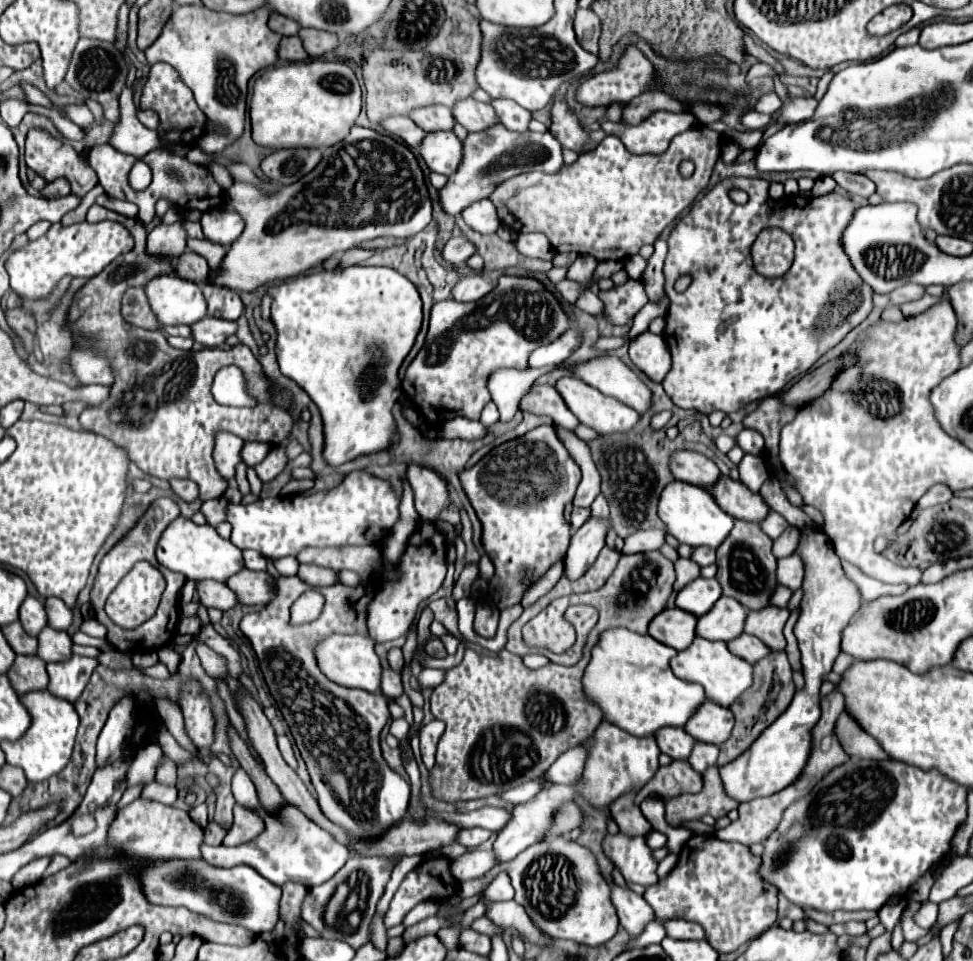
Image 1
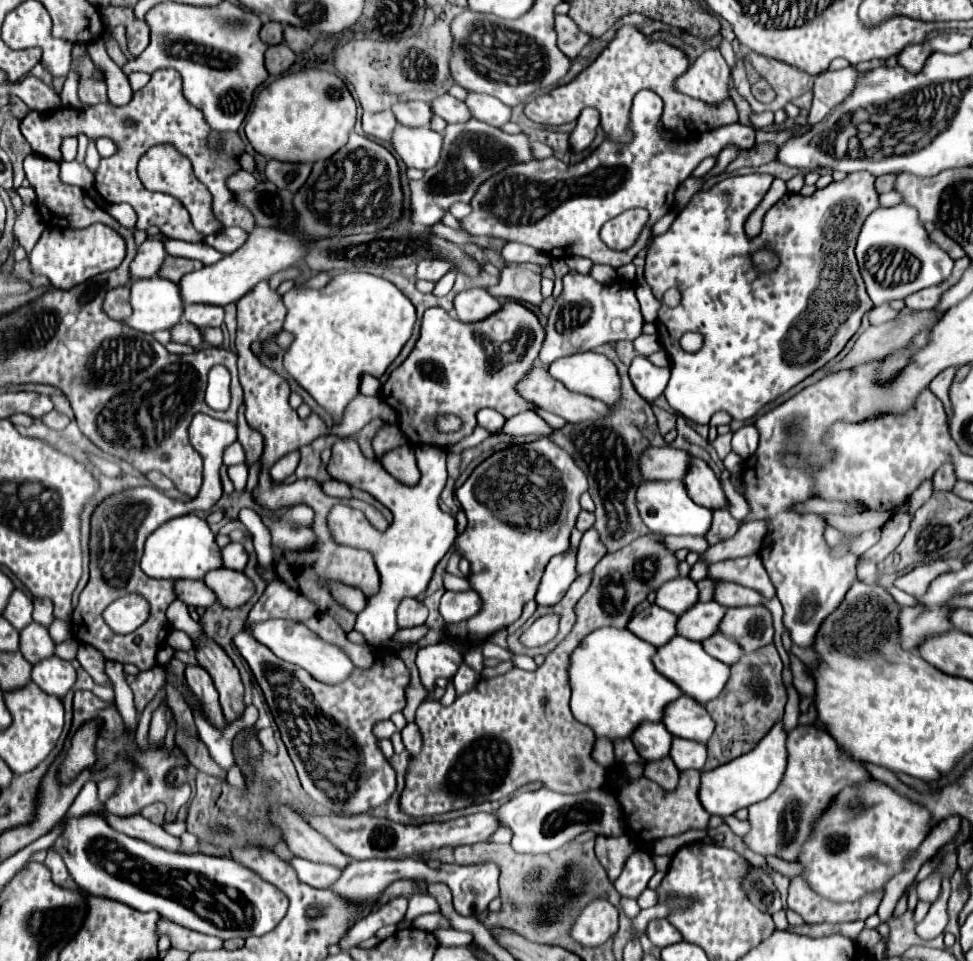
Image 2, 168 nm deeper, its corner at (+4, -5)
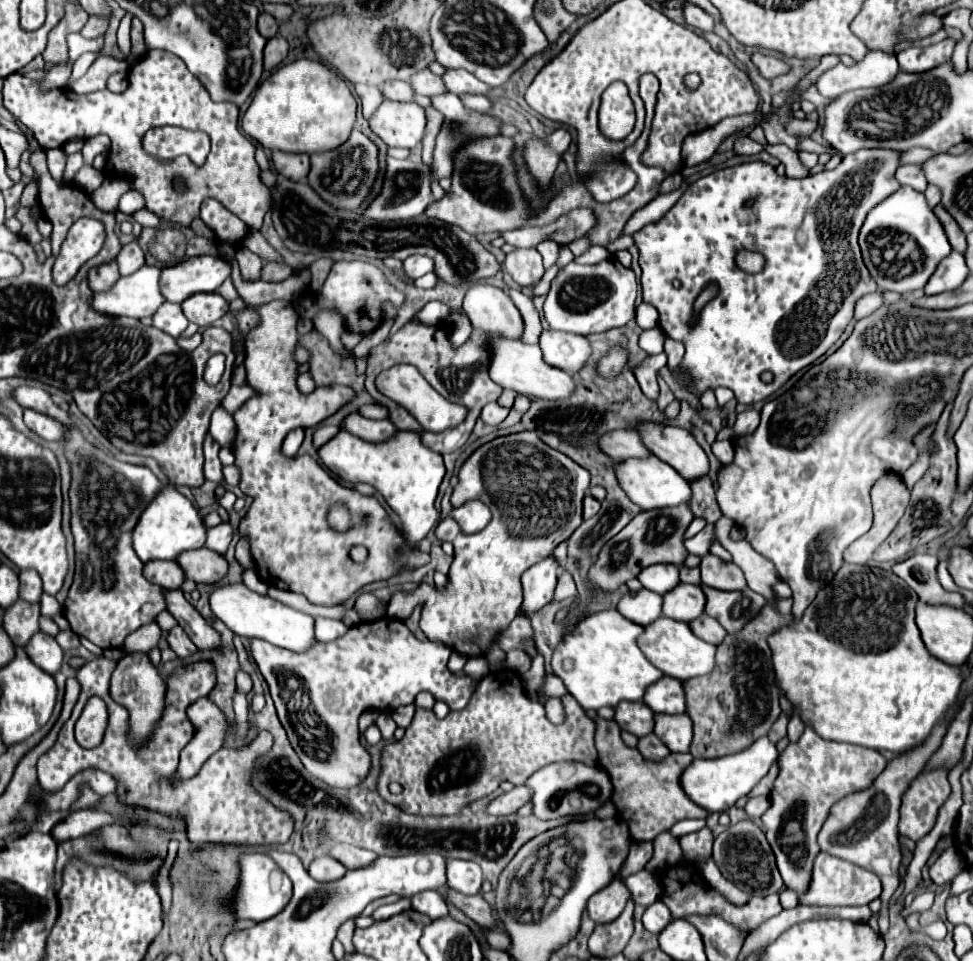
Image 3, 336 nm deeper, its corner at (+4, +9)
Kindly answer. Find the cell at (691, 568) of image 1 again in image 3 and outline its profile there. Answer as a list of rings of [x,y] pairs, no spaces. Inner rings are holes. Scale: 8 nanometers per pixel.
[[[706,554],[700,564],[702,570],[702,582],[706,586],[718,588],[718,590],[742,590],[746,588],[744,572],[734,562],[722,562],[720,558]]]

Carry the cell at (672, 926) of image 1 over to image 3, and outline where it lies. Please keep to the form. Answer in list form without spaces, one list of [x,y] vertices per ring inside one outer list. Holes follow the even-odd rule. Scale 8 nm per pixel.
[[[658,900],[654,902],[652,906],[646,908],[644,916],[642,916],[642,922],[644,922],[644,928],[652,934],[660,934],[660,930],[664,930],[664,926],[672,920],[670,916],[670,910]]]

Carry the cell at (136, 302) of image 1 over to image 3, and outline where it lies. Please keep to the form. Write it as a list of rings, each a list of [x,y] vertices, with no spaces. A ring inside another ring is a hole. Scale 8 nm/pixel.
[[[108,262],[108,264],[100,264],[100,266],[94,266],[90,272],[88,272],[88,286],[94,290],[94,292],[102,292],[102,290],[108,290],[116,280],[118,280],[118,266],[116,262]]]

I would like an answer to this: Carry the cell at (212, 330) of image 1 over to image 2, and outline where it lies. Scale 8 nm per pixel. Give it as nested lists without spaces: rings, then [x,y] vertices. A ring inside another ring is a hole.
[[[180,322],[172,328],[172,340],[174,342],[182,342],[182,344],[190,344],[194,348],[202,346],[204,344],[204,338],[202,338],[202,330],[196,328],[194,324],[190,322]]]

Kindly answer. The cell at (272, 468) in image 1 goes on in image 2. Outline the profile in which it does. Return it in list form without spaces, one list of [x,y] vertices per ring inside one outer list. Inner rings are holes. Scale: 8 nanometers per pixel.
[[[290,452],[290,454],[286,454],[286,456],[282,456],[278,462],[274,462],[272,466],[270,466],[270,476],[274,478],[274,480],[284,480],[284,478],[288,478],[294,470],[296,470],[296,466],[298,466],[298,460],[300,460],[300,454],[298,452]]]

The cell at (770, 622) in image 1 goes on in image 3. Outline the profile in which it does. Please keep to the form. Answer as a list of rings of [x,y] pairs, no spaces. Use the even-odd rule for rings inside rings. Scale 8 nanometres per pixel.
[[[702,584],[702,590],[706,594],[704,612],[716,618],[728,634],[742,630],[742,626],[750,622],[750,618],[754,618],[766,604],[766,598],[750,588],[740,592],[724,592]]]

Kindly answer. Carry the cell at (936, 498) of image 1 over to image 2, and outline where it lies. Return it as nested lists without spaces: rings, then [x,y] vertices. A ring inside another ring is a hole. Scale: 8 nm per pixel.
[[[946,464],[946,466],[942,466],[942,468],[934,474],[934,478],[932,478],[932,492],[938,492],[938,490],[952,490],[954,484],[956,484],[954,472],[952,472],[950,464]]]

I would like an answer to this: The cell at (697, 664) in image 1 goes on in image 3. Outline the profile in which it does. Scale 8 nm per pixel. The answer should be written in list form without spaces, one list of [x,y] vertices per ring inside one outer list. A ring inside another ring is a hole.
[[[660,616],[650,626],[644,626],[644,632],[636,642],[638,642],[638,648],[644,652],[644,656],[662,674],[672,676],[676,680],[688,680],[688,678],[694,678],[694,676],[710,674],[710,670],[714,668],[716,646],[706,644],[704,640],[694,636],[694,632],[690,630],[690,626],[686,622],[678,622],[678,620]]]

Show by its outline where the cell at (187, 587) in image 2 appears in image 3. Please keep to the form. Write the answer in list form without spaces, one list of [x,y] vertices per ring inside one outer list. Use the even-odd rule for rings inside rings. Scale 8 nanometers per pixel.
[[[170,560],[170,562],[146,562],[144,564],[144,576],[152,582],[152,584],[158,584],[162,588],[168,588],[168,590],[176,590],[180,588],[180,584],[184,582],[184,574],[182,574],[182,568]]]

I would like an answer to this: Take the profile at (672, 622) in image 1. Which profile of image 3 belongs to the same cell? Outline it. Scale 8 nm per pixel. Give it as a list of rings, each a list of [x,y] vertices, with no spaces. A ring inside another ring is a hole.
[[[640,588],[638,592],[624,594],[622,600],[618,602],[618,610],[628,620],[640,626],[648,626],[650,622],[662,616],[662,596],[652,590]]]

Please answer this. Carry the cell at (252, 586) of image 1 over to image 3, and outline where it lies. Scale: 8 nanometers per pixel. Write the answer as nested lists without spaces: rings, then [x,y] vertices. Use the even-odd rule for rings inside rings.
[[[198,548],[198,550],[188,550],[178,554],[176,558],[178,566],[186,574],[186,578],[202,584],[214,584],[226,576],[228,564],[222,554],[208,550],[208,548]]]

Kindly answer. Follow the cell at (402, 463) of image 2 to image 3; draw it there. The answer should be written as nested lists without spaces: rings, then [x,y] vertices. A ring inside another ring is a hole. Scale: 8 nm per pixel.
[[[352,412],[348,414],[344,420],[342,420],[342,430],[362,438],[362,440],[368,440],[368,442],[382,442],[382,440],[388,440],[396,428],[392,422],[386,422],[386,420],[370,420],[370,418],[364,418],[360,416],[358,412]]]

